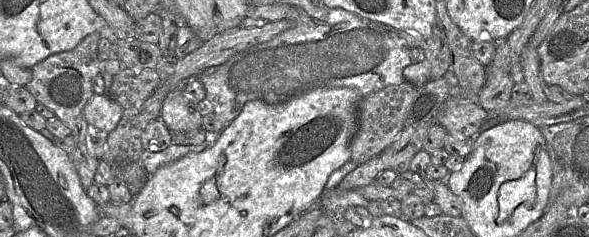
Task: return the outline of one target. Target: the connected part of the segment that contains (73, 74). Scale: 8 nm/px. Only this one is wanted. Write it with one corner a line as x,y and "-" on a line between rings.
99,32
90,33
74,49
53,54
35,64
31,68
32,79
25,86
38,103
51,109
55,116
70,129
70,134
75,140
71,160
85,190
94,183
94,175
99,163
99,160
88,151
88,123
84,118
83,109
94,94
92,80
100,73
100,61
97,57
97,45
100,38

